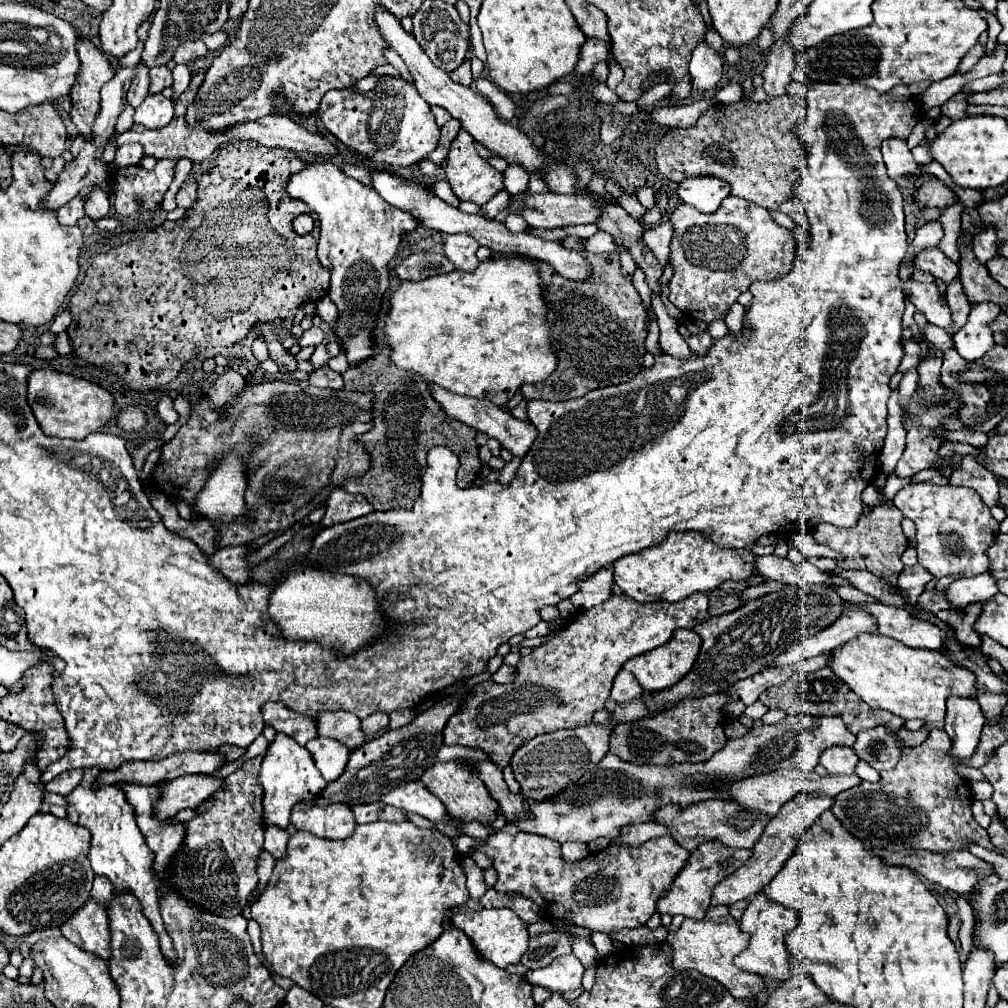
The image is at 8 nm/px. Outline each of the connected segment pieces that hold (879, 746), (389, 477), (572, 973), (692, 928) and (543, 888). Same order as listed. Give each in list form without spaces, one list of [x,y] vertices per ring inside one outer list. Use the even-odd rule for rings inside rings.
[[[881,723],[873,729],[859,731],[853,751],[861,761],[867,761],[873,769],[891,771],[901,759],[903,745],[897,737],[897,731],[891,731],[887,725]]]
[[[385,347],[381,353],[373,355],[361,365],[353,365],[343,373],[347,391],[373,391],[373,429],[365,433],[359,441],[371,455],[371,469],[359,477],[345,481],[345,491],[361,493],[375,507],[375,511],[389,509],[411,509],[415,499],[421,495],[421,475],[425,473],[427,451],[435,445],[451,447],[459,457],[457,483],[461,487],[471,487],[481,471],[481,461],[477,457],[477,431],[457,419],[445,415],[443,407],[433,399],[429,383],[419,375],[399,369],[389,359],[391,349]]]
[[[569,953],[563,957],[557,957],[549,967],[527,971],[525,979],[531,985],[541,985],[551,991],[569,991],[581,987],[581,977],[583,977],[585,967],[581,961]]]
[[[727,905],[711,907],[705,919],[685,919],[677,931],[669,931],[667,943],[673,949],[671,965],[675,969],[695,969],[725,985],[727,991],[737,999],[753,999],[763,989],[761,977],[755,977],[755,973],[743,973],[731,961],[749,945],[749,937],[747,933],[741,933],[737,921],[729,915]]]
[[[505,825],[503,831],[497,831],[489,841],[485,843],[483,849],[491,859],[493,867],[497,871],[497,883],[495,889],[499,893],[507,891],[519,891],[531,901],[535,901],[543,915],[549,919],[563,919],[575,925],[581,925],[589,931],[621,931],[621,929],[633,929],[641,927],[647,923],[647,919],[657,911],[657,901],[663,897],[669,889],[677,873],[683,869],[683,865],[689,859],[689,853],[685,849],[679,849],[675,841],[669,837],[663,839],[651,839],[643,843],[641,847],[617,847],[611,845],[601,853],[593,853],[581,861],[575,863],[565,863],[561,859],[561,845],[557,841],[551,841],[541,835],[525,833],[517,829],[515,825]]]

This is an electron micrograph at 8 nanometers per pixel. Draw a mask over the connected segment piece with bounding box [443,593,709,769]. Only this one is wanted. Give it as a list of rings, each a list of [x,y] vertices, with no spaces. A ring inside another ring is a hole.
[[[693,593],[691,597],[685,597],[675,603],[655,601],[655,603],[643,603],[643,605],[627,595],[625,597],[613,595],[603,605],[597,605],[595,609],[589,609],[587,613],[577,613],[575,619],[569,623],[569,627],[553,633],[551,639],[545,645],[533,649],[529,657],[521,657],[517,665],[517,677],[513,683],[509,685],[491,685],[489,681],[479,683],[479,689],[483,689],[483,693],[475,693],[475,697],[471,697],[471,701],[463,705],[463,713],[447,721],[443,729],[443,743],[481,749],[483,753],[489,755],[489,759],[495,765],[503,769],[511,763],[513,753],[535,735],[591,723],[593,713],[603,709],[603,703],[609,699],[613,679],[627,659],[667,643],[677,627],[693,629],[699,621],[705,621],[707,617],[709,615],[707,615],[705,593]]]

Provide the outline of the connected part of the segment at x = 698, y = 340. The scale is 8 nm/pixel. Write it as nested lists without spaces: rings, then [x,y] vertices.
[[[699,333],[699,335],[691,335],[689,339],[687,339],[687,343],[689,343],[689,349],[695,353],[695,355],[707,355],[709,353],[709,349],[711,349],[711,345],[713,345],[713,339],[711,339],[711,335],[709,333]]]

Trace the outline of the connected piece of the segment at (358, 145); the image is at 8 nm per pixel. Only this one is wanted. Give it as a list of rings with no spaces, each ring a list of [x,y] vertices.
[[[383,77],[383,81],[367,93],[353,89],[329,91],[321,101],[319,117],[343,145],[371,161],[391,167],[415,165],[437,147],[439,127],[435,125],[433,113],[417,89],[405,83],[405,79]]]

